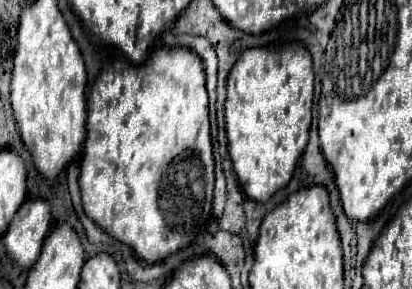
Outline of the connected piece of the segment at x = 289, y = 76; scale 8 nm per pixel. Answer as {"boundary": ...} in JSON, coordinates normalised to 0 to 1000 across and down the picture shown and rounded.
{"boundary":[[[701,145],[682,166],[604,166],[570,215],[551,270],[551,346],[546,346],[546,443],[556,484],[556,540],[566,588],[600,685],[643,699],[677,651],[697,644],[711,609],[716,567],[735,533],[750,484],[760,367],[760,208],[750,173],[731,145]]]}

